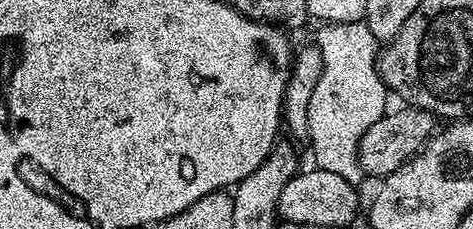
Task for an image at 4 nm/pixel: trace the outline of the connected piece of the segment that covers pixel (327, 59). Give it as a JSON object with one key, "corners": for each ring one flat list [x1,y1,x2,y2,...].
{"corners":[[364,21,320,25,315,46,322,56,322,74,313,90,308,104,308,143,313,150,314,165,329,173,338,174,354,184,364,179,364,172,358,162,358,144,367,132,387,110,389,91,377,72,376,59,379,55,379,41,375,39]]}

